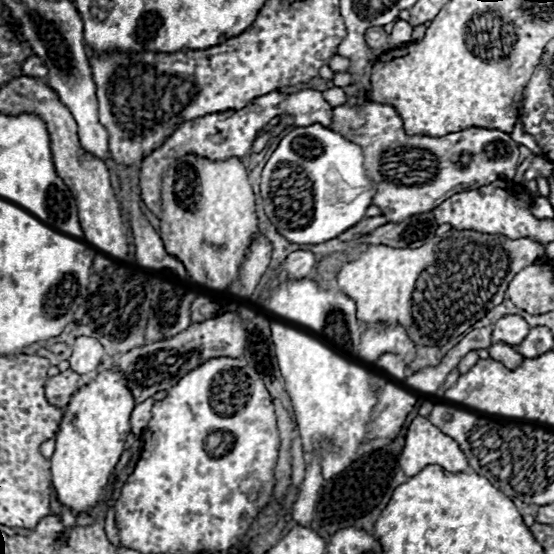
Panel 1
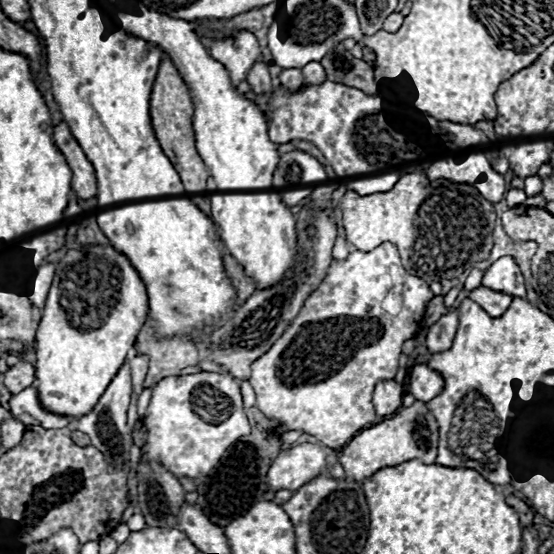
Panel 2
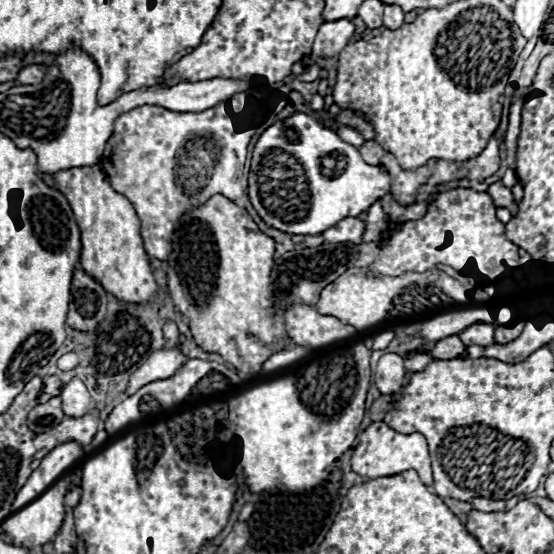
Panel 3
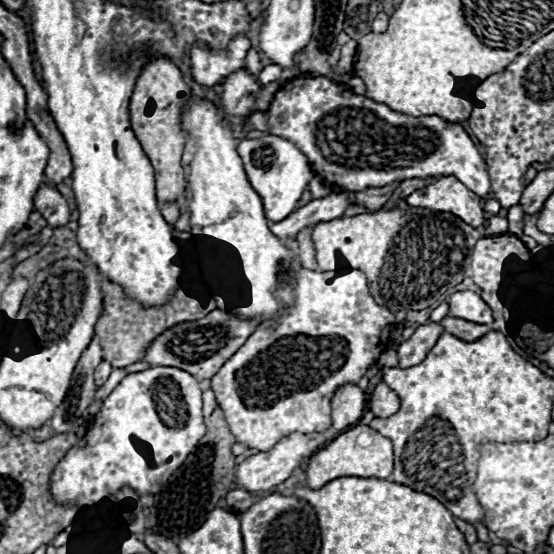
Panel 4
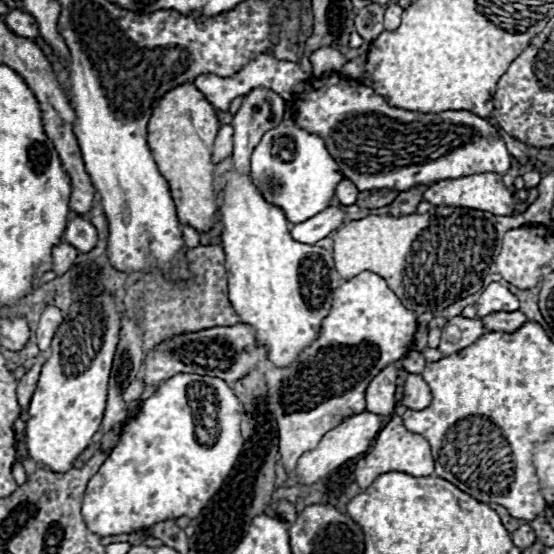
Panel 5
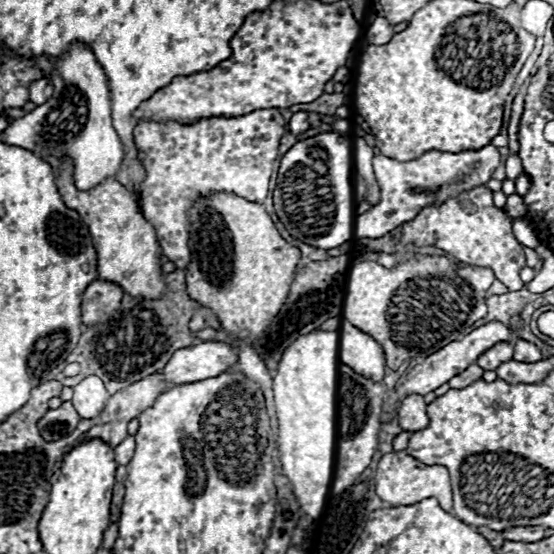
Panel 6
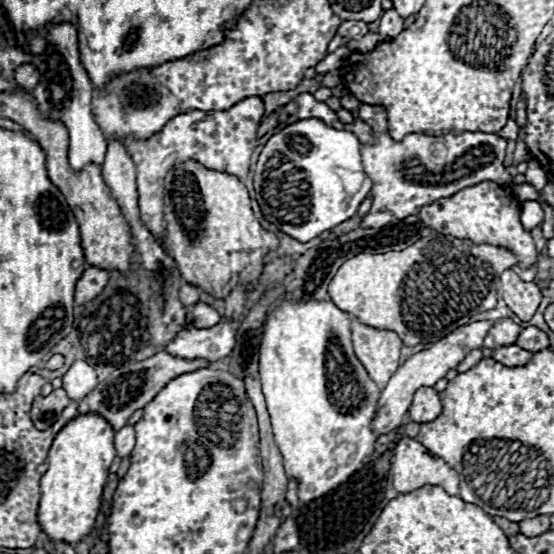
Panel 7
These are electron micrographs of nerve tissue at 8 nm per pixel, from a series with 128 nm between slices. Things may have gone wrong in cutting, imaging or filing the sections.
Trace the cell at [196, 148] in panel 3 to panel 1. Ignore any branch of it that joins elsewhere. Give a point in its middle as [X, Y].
[225, 135]

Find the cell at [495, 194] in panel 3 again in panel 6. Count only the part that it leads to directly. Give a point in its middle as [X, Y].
[516, 207]

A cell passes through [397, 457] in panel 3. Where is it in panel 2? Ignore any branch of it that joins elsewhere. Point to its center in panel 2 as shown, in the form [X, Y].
[393, 442]

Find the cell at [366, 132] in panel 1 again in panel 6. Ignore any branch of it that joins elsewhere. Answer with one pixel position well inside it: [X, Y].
[406, 188]

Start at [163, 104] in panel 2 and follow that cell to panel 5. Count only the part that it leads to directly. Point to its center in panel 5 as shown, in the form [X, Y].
[183, 127]

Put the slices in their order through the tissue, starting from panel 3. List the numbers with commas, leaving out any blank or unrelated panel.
3, 6, 7, 1, 5, 4, 2

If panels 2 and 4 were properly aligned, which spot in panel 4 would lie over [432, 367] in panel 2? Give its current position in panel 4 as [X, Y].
[398, 386]

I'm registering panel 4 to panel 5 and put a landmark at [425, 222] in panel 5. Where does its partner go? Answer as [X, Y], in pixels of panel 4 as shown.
[399, 230]

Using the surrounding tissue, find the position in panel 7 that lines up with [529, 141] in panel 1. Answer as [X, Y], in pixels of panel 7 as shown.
[519, 137]

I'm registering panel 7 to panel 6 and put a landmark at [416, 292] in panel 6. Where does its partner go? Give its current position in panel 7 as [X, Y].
[423, 283]

